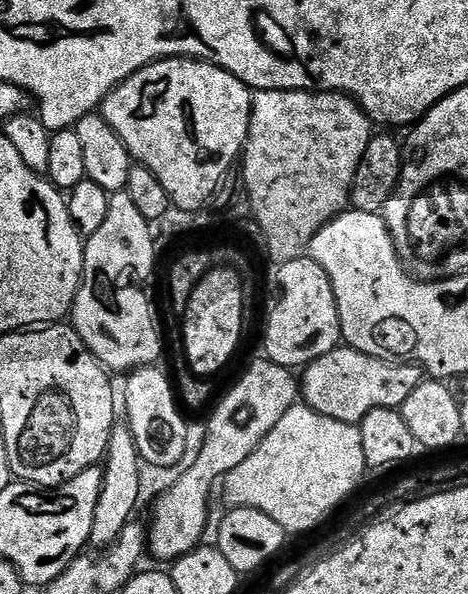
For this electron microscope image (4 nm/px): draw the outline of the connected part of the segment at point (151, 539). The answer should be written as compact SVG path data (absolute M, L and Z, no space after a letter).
M260 357L256 363L248 365L247 372L224 393L223 400L219 404L218 402L214 404L215 412L212 413L211 420L207 423L207 431L205 430L203 435L203 448L198 454L197 463L181 474L169 490L154 500L151 523L149 522L147 527L148 550L151 557L173 563L202 544L214 485L216 488L227 473L241 465L241 462L249 457L249 453L253 453L253 449L261 445L261 441L273 429L273 425L277 425L277 421L281 421L281 417L285 417L285 413L289 413L289 409L296 406L300 395L301 383L292 368L277 365L272 359L266 357Z

